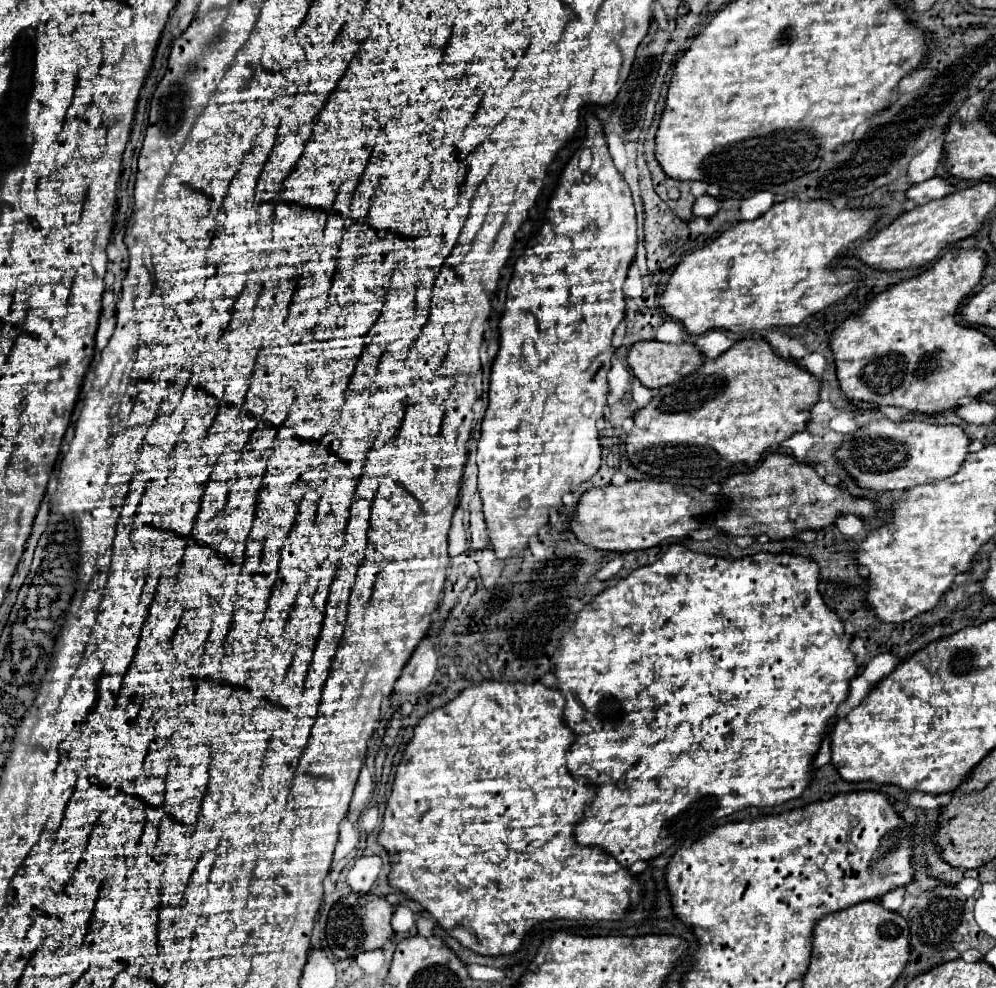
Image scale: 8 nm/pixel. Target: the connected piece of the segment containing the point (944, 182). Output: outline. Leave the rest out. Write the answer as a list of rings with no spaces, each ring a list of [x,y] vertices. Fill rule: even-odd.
[[[931,178],[931,180],[925,180],[921,184],[913,184],[909,190],[907,190],[907,198],[915,200],[917,204],[927,204],[931,200],[937,200],[937,198],[943,198],[943,196],[949,196],[949,192],[955,192],[957,188],[947,180],[947,178]]]

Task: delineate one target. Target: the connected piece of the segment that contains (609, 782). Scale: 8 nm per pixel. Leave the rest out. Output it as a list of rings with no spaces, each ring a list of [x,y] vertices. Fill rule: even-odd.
[[[669,544],[667,552],[663,554],[661,560],[649,564],[649,566],[641,566],[637,568],[635,572],[631,572],[627,578],[619,580],[615,586],[603,590],[597,598],[593,598],[577,616],[575,620],[575,626],[563,634],[561,638],[561,644],[555,652],[555,676],[559,678],[559,684],[557,688],[565,694],[565,716],[563,720],[567,722],[567,726],[577,734],[577,740],[573,742],[573,746],[569,748],[567,752],[567,768],[571,772],[571,776],[575,778],[587,778],[591,784],[597,786],[597,798],[593,800],[591,808],[587,810],[585,814],[585,820],[583,824],[577,826],[575,830],[575,838],[579,844],[583,846],[601,846],[605,852],[613,854],[615,860],[621,864],[621,866],[631,866],[635,860],[653,860],[655,856],[659,856],[661,852],[665,852],[669,846],[673,846],[675,842],[687,838],[687,832],[691,834],[703,834],[703,832],[711,832],[719,820],[723,820],[725,816],[741,810],[741,808],[747,808],[747,806],[779,806],[779,804],[785,804],[787,800],[793,800],[793,798],[799,798],[803,794],[803,790],[811,784],[813,780],[813,772],[815,772],[815,754],[819,752],[819,746],[821,746],[821,740],[823,740],[823,734],[829,726],[829,720],[835,716],[835,710],[841,702],[847,700],[847,694],[849,694],[849,682],[851,678],[857,676],[859,672],[859,664],[855,660],[855,654],[851,652],[851,642],[853,638],[845,634],[845,628],[843,628],[843,622],[839,620],[839,616],[827,608],[821,592],[819,592],[819,564],[813,560],[813,558],[805,558],[805,556],[795,556],[795,554],[771,554],[771,552],[757,552],[757,554],[751,554],[751,556],[743,556],[743,558],[717,558],[717,556],[709,556],[709,554],[701,554],[701,552],[693,552],[689,548],[685,548],[683,544]]]

